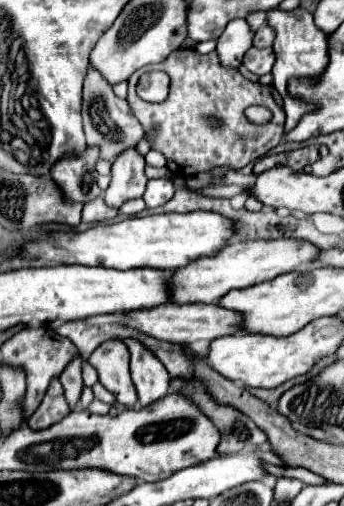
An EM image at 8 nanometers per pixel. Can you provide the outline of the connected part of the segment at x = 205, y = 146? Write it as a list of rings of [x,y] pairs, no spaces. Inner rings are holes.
[[[177,49],[163,63],[151,67],[165,71],[171,77],[169,97],[163,103],[147,103],[137,97],[135,85],[143,73],[143,69],[139,69],[129,79],[127,101],[133,115],[143,125],[151,149],[161,151],[169,163],[175,163],[167,165],[173,175],[191,177],[219,165],[239,171],[247,163],[263,157],[281,141],[285,113],[283,107],[273,99],[273,85],[263,85],[259,81],[253,83],[245,79],[239,69],[227,69],[221,65],[215,51],[209,55],[199,55],[195,49]],[[249,105],[269,107],[273,111],[273,119],[265,125],[249,123],[243,115]],[[213,119],[217,119],[219,125],[213,125]]]

